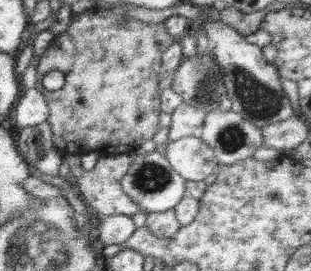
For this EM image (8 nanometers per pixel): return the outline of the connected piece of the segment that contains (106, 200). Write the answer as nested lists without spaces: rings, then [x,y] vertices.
[[[134,152],[100,156],[91,170],[82,168],[79,155],[63,153],[63,159],[68,163],[70,173],[73,173],[74,177],[76,177],[78,189],[80,189],[80,193],[84,197],[83,201],[93,207],[98,214],[103,217],[109,215],[132,216],[136,211],[142,211],[139,205],[134,203],[131,197],[122,191],[120,185],[122,176],[128,171],[129,165],[132,165]]]

